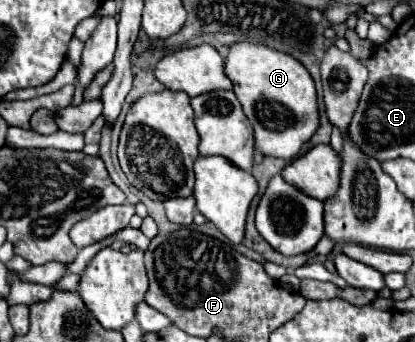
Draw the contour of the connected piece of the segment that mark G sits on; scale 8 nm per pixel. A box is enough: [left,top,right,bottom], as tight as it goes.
[225,42,319,160]

